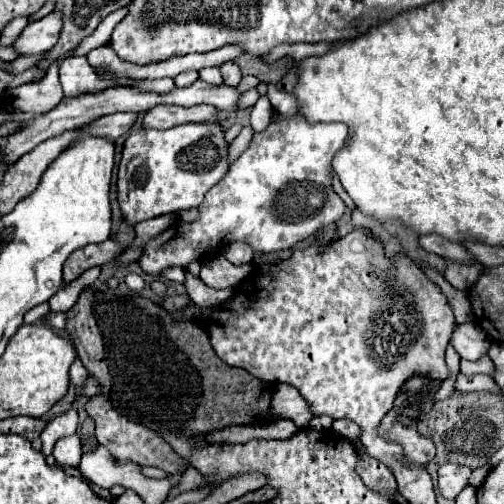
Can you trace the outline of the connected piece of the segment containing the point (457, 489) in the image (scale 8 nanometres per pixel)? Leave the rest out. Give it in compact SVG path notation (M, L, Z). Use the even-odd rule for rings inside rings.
M444 464L438 470L438 488L440 488L440 494L444 498L456 498L462 492L462 488L468 486L470 474L472 474L472 470L468 466Z

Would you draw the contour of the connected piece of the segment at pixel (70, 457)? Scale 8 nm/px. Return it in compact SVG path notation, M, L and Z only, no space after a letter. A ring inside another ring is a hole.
M78 434L60 438L60 440L56 442L56 446L54 446L54 452L52 452L52 454L54 454L54 458L56 458L56 462L58 462L58 464L72 466L72 468L74 468L74 466L78 466L80 456L82 456Z

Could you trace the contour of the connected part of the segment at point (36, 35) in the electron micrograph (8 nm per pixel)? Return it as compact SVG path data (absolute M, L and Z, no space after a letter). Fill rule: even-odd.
M52 12L46 18L28 24L20 34L20 38L14 42L14 50L24 56L46 52L50 50L50 46L56 46L60 30L62 30L62 14Z

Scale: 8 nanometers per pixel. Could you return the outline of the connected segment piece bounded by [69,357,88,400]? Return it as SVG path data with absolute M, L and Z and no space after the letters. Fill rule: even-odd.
M77 357L75 362L71 365L69 370L69 377L71 384L75 387L75 399L80 398L80 390L83 388L83 384L88 376L88 372L83 366L80 359Z

